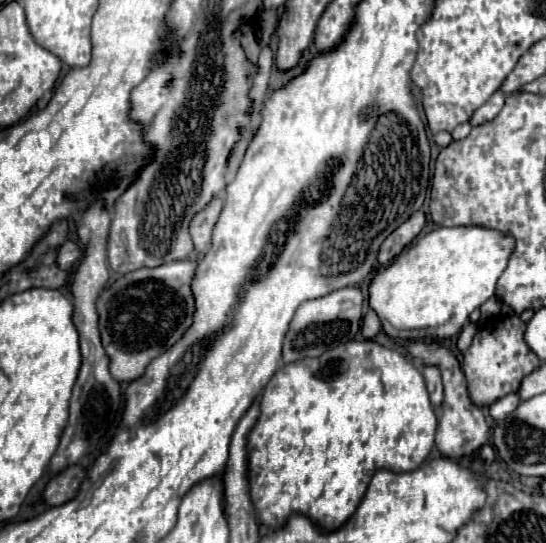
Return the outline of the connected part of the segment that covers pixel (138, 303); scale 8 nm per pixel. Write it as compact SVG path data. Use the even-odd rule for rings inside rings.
M171 261L155 269L137 269L119 277L101 293L97 301L99 329L103 347L111 357L111 373L117 381L129 383L139 379L155 357L185 337L195 313L191 291L195 269L195 261Z

